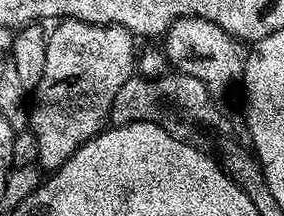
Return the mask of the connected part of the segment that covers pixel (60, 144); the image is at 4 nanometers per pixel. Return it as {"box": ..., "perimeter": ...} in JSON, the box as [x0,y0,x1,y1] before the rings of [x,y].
{"box":[28,18,135,170],"perimeter":[[[68,18],[62,19],[61,24],[54,32],[48,33],[45,42],[45,61],[41,63],[41,71],[39,79],[35,84],[35,95],[37,97],[33,100],[33,109],[28,109],[28,131],[33,133],[35,141],[35,156],[39,161],[40,167],[45,170],[56,170],[73,155],[75,150],[79,150],[82,144],[87,143],[92,136],[97,135],[110,123],[110,112],[112,110],[112,103],[115,102],[115,94],[118,93],[119,88],[123,86],[123,82],[127,82],[135,74],[135,52],[133,56],[133,43],[135,37],[132,32],[128,32],[125,28],[120,28],[117,24],[88,24],[82,20],[70,20]]]}

